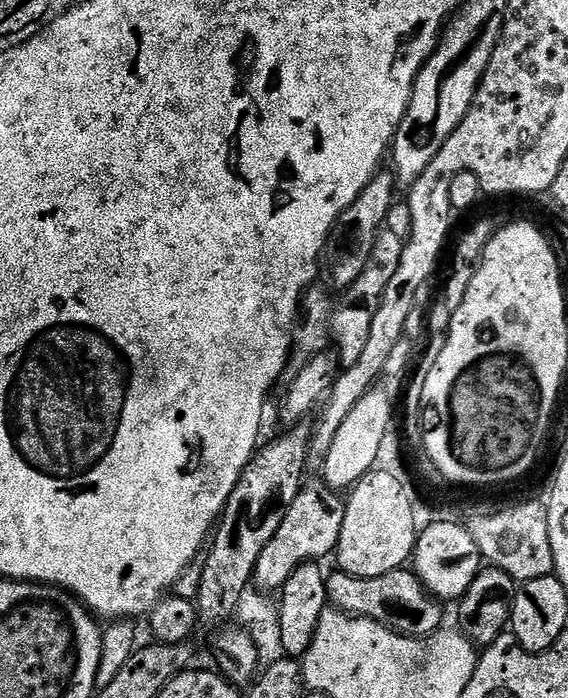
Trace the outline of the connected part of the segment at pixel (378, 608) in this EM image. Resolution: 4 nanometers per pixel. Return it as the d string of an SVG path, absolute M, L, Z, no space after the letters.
M411 567L395 568L378 578L351 576L339 570L333 572L328 576L328 599L333 609L384 624L403 636L428 638L437 631L435 628L444 616L441 601L429 592Z

